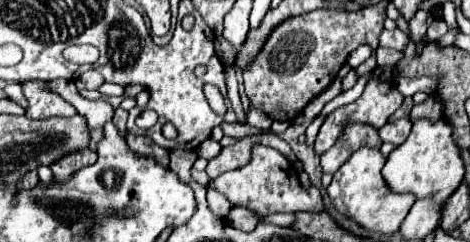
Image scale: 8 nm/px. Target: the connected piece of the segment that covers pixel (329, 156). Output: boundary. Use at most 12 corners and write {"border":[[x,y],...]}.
{"border":[[345,125],[337,143],[321,155],[325,173],[335,173],[359,147],[381,147],[379,131]]}

